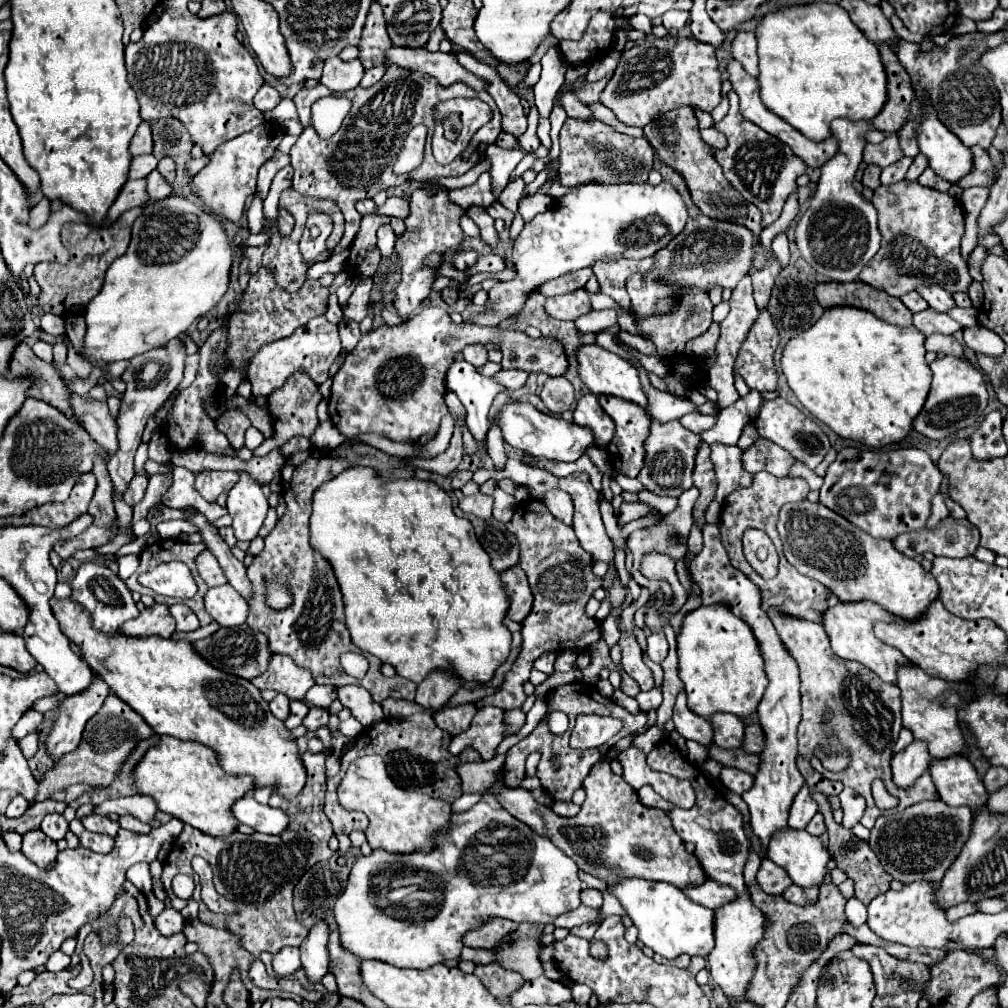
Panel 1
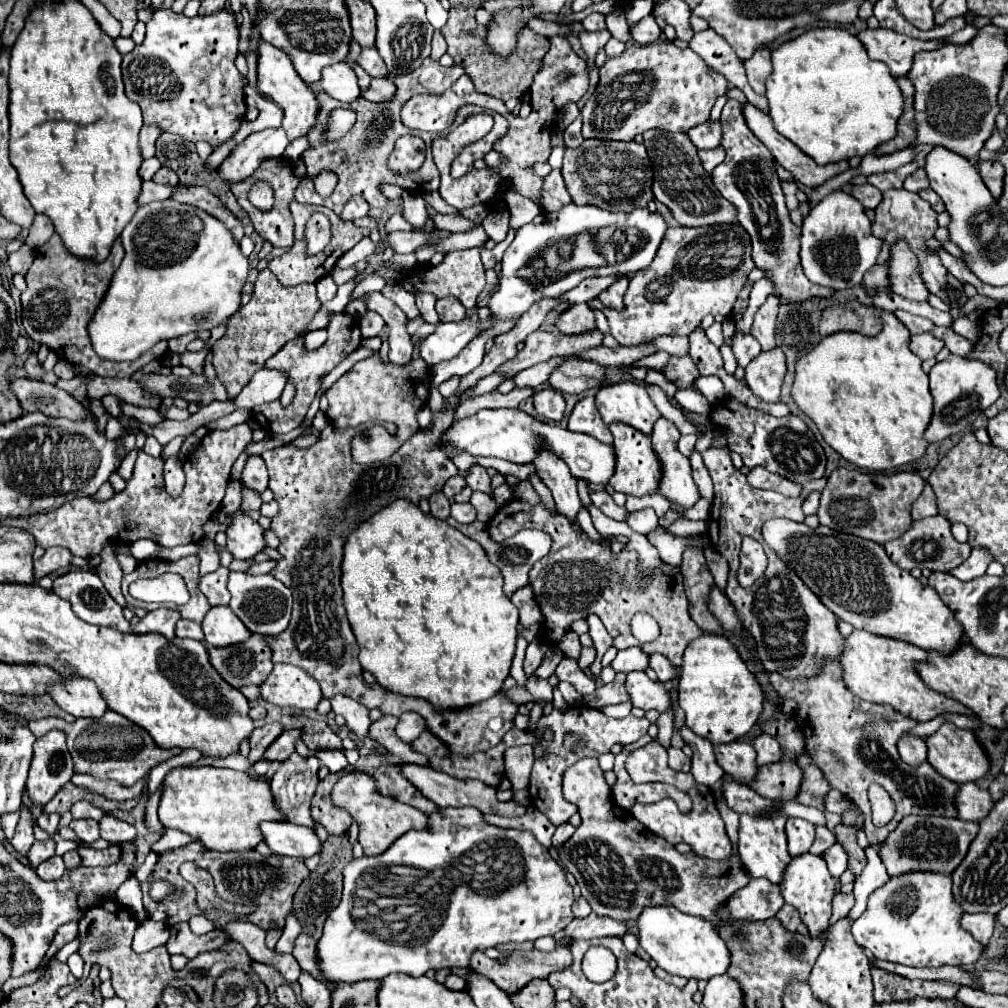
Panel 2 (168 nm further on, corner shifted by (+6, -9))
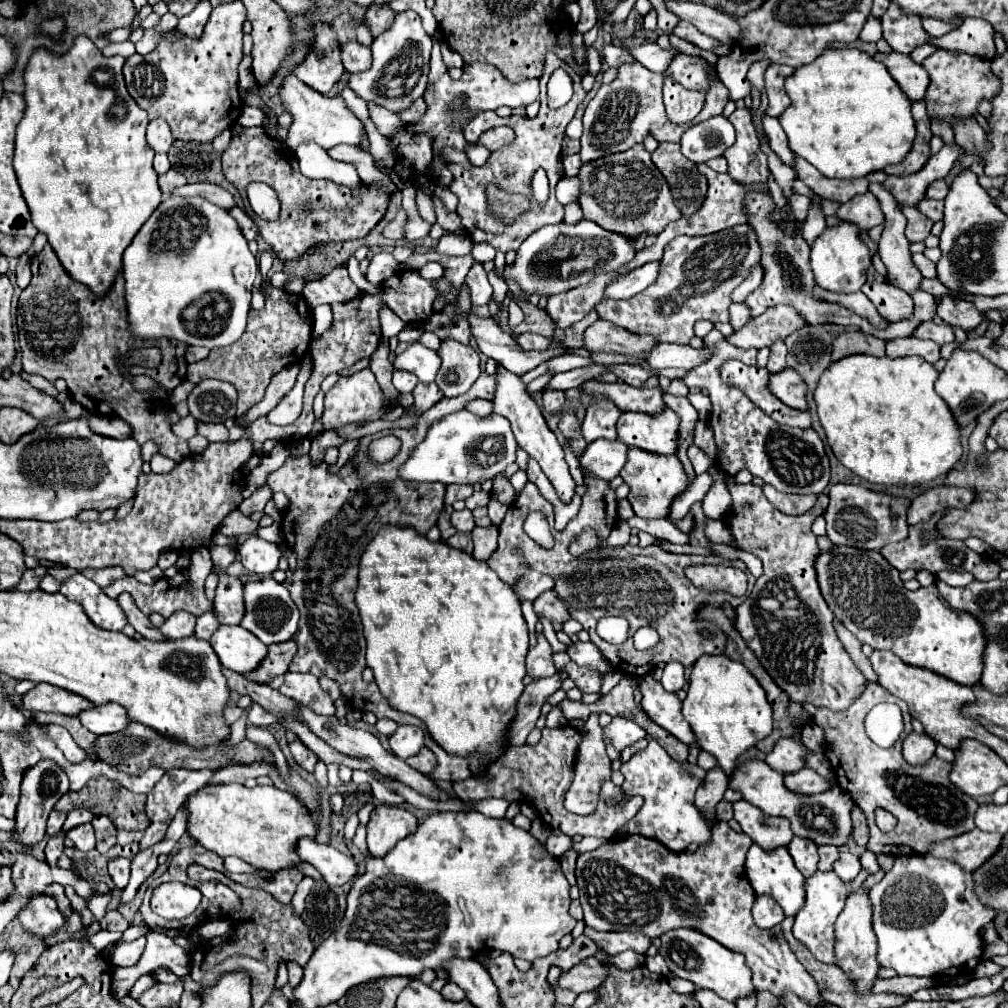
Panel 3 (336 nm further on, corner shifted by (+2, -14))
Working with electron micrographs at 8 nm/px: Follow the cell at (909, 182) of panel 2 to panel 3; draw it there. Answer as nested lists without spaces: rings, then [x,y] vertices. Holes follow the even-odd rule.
[[[934,181],[930,187],[928,187],[928,191],[926,191],[926,197],[928,199],[944,199],[946,195],[948,195],[948,185],[946,185],[946,181]]]

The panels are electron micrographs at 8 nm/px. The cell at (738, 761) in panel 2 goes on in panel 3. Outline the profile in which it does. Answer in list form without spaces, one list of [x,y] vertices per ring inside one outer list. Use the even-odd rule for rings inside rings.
[[[748,761],[740,765],[732,779],[730,787],[740,791],[748,803],[754,807],[760,807],[766,815],[772,817],[786,817],[792,825],[794,835],[812,839],[816,845],[836,845],[842,847],[848,843],[850,833],[852,833],[852,823],[850,823],[850,809],[854,801],[850,799],[850,793],[842,791],[840,787],[834,787],[830,791],[818,793],[818,795],[798,795],[784,785],[784,775],[770,769],[764,761]]]

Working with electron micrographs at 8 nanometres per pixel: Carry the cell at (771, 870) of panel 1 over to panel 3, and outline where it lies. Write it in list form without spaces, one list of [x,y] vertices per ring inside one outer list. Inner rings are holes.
[[[768,895],[756,899],[756,903],[752,907],[752,915],[754,915],[754,923],[760,929],[770,929],[770,927],[782,923],[782,919],[784,919],[782,907],[778,907],[778,903]]]

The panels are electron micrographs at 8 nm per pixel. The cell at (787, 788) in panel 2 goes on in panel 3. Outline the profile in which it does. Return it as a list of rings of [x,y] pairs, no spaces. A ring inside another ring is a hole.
[[[804,767],[798,773],[786,775],[784,777],[784,785],[790,791],[798,791],[798,793],[804,793],[804,795],[812,795],[812,793],[822,793],[822,791],[830,789],[834,785],[834,781],[832,779],[824,779],[816,771]]]

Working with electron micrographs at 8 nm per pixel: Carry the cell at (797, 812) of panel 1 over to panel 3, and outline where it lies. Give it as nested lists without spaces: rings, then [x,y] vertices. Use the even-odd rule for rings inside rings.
[[[794,837],[792,843],[788,845],[788,853],[794,859],[796,869],[808,877],[814,875],[814,871],[818,871],[818,847],[810,841],[810,839],[802,839],[802,837]]]

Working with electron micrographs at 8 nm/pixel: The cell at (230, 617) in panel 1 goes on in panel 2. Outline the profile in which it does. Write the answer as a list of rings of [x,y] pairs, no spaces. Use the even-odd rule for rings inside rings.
[[[212,606],[202,620],[202,630],[210,646],[230,646],[250,638],[250,630],[246,630],[230,606]]]

